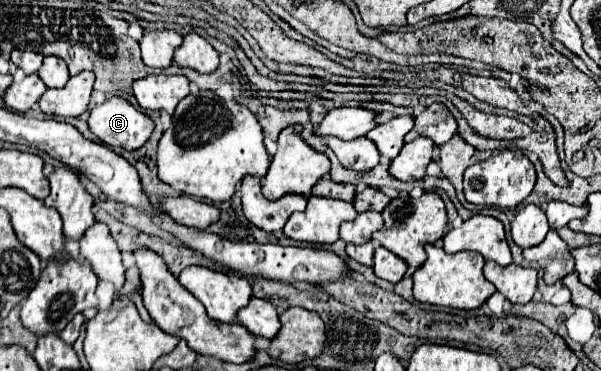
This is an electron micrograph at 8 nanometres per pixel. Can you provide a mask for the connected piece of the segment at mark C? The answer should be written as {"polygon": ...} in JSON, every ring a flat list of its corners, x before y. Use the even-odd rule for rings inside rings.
{"polygon":[[120,96,90,110,88,130,106,146,138,150,154,130,154,122]]}

